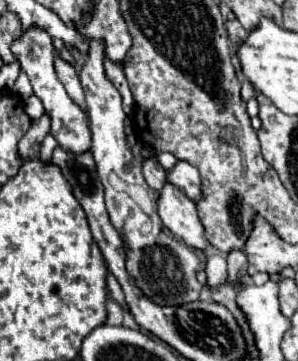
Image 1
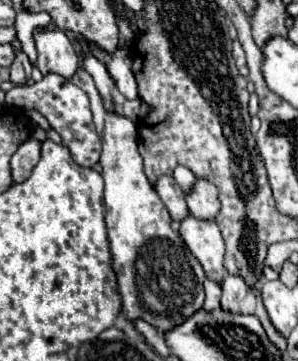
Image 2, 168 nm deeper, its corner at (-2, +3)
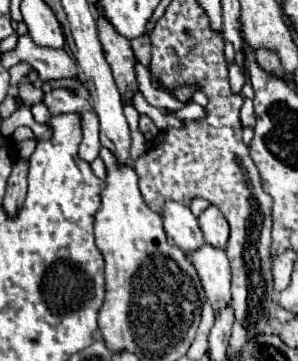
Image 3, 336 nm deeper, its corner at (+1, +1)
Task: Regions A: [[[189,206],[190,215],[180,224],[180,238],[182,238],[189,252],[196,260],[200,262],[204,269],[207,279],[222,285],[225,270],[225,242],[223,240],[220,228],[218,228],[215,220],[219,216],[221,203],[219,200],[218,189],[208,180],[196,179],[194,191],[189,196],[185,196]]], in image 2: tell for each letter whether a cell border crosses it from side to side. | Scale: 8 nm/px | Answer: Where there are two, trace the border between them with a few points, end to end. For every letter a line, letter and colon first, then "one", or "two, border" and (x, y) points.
A: two, border (190, 215), (205, 222), (214, 222)

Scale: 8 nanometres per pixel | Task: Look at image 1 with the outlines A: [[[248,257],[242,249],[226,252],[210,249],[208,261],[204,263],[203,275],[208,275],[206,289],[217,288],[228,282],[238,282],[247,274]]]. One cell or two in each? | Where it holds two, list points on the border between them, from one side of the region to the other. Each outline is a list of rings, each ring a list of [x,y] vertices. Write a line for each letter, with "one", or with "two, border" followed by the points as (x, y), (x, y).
A: two, border (227, 254), (226, 271), (229, 281)

